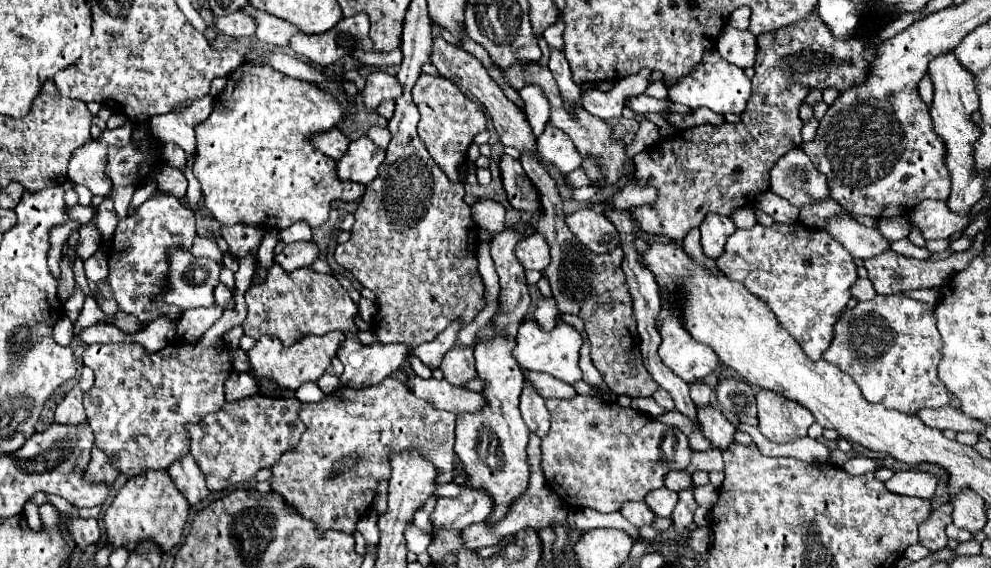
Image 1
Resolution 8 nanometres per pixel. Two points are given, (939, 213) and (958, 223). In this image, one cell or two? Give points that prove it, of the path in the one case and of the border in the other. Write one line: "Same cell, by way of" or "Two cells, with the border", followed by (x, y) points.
Same cell, by way of (949, 218)

